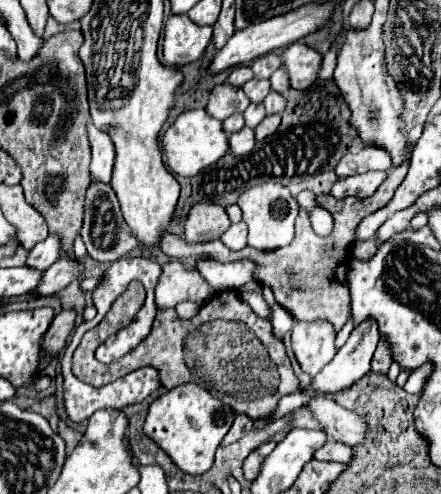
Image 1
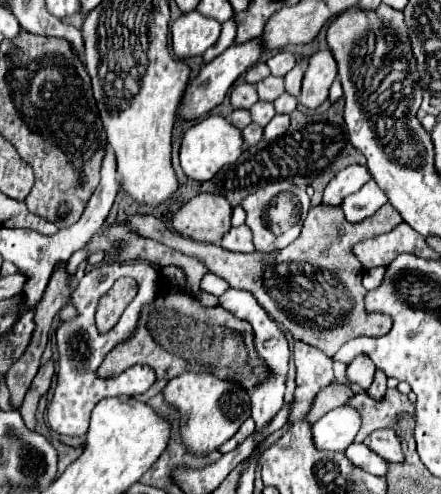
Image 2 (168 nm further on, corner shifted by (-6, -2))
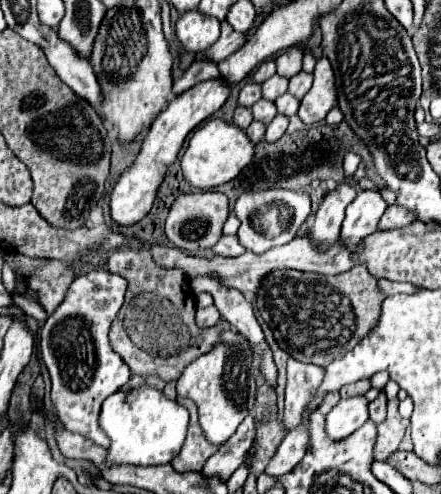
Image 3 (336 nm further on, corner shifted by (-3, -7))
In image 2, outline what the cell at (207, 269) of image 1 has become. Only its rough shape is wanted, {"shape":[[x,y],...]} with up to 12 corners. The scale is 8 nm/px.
{"shape":[[206,273],[200,291],[220,297],[230,285],[214,273]]}

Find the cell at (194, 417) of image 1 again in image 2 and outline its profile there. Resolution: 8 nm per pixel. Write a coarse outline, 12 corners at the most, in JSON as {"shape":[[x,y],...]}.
{"shape":[[186,371],[164,397],[194,453],[218,449],[250,417],[250,393]]}

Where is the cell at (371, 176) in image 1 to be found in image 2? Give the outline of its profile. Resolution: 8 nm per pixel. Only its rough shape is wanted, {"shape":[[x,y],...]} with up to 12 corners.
{"shape":[[374,181],[344,199],[348,223],[374,215],[388,197]]}

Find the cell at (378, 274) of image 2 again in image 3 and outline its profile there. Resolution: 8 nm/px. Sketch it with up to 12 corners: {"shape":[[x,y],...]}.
{"shape":[[379,280],[383,296],[415,292],[407,282]]}

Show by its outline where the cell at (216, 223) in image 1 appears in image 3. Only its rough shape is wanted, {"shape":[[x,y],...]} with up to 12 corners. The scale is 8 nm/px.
{"shape":[[221,192],[181,194],[165,234],[197,254],[223,236],[229,202]]}

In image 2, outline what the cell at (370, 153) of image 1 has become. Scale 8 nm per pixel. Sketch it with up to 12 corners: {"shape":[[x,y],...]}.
{"shape":[[362,165],[342,169],[324,189],[322,205],[342,199],[370,181]]}

